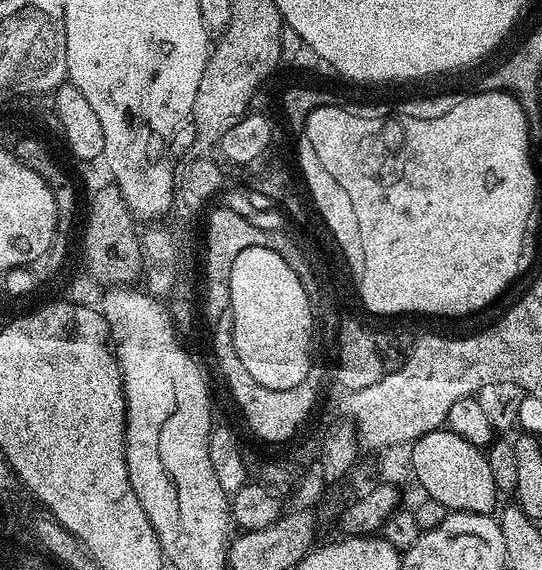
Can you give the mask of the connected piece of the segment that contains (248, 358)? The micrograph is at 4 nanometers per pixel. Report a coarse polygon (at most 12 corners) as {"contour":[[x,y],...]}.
{"contour":[[274,251],[230,272],[232,342],[262,387],[314,368],[311,307]]}

